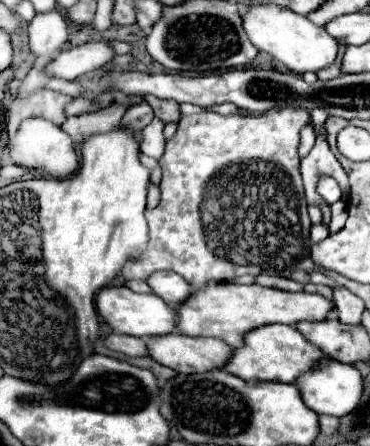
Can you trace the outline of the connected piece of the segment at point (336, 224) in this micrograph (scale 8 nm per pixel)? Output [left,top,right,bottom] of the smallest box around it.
[329,200,347,232]

